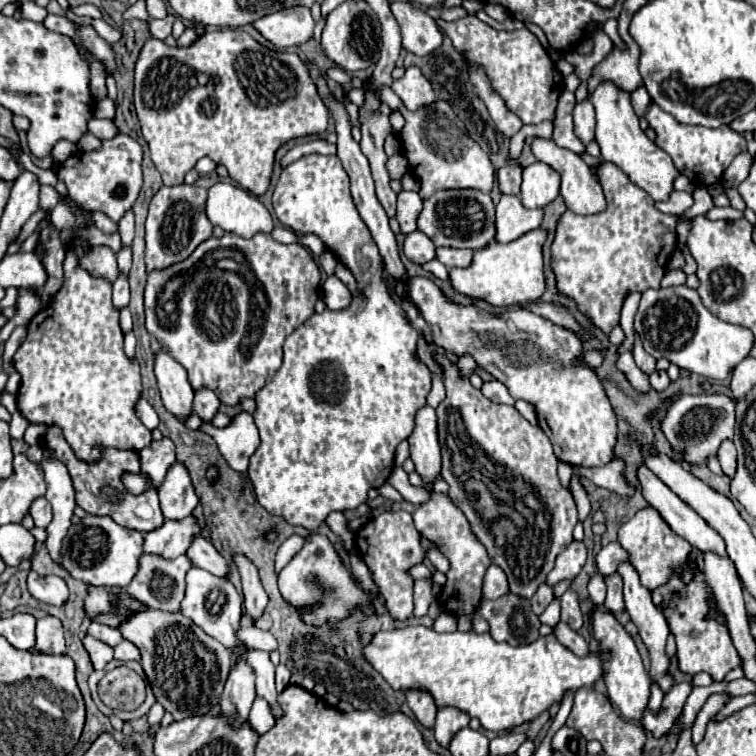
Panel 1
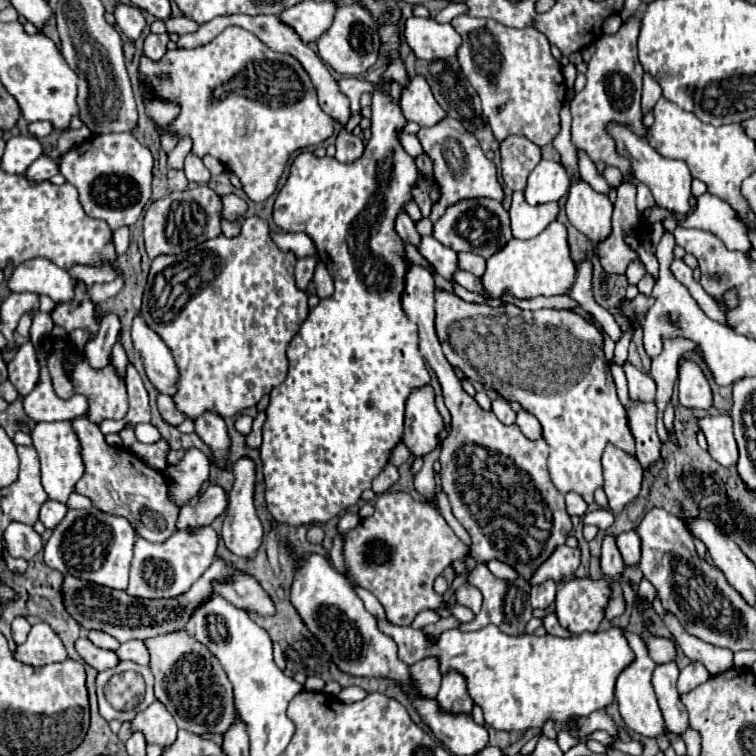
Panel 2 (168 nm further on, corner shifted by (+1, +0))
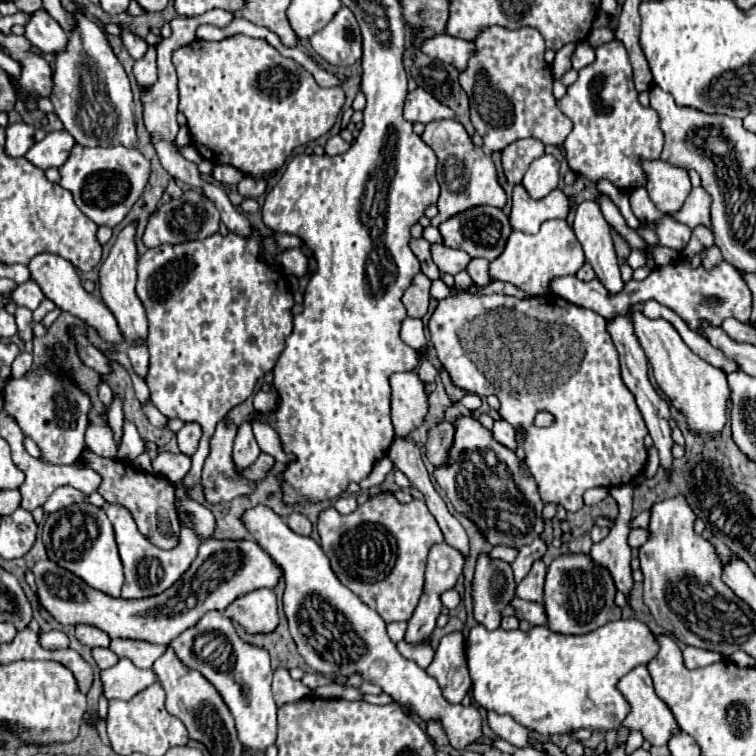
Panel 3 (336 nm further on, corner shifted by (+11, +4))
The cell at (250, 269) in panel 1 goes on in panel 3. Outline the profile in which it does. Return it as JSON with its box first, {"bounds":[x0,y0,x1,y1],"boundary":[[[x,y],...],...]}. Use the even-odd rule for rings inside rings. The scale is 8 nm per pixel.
{"bounds":[138,231,293,491],"boundary":[[[254,231],[250,239],[228,233],[222,237],[214,233],[202,241],[188,241],[182,245],[160,245],[148,249],[138,261],[138,297],[148,315],[146,345],[150,351],[148,387],[152,403],[170,419],[196,421],[202,425],[204,439],[192,455],[192,467],[182,481],[182,489],[190,491],[200,483],[202,465],[210,453],[210,439],[214,427],[226,413],[246,401],[256,381],[274,369],[284,341],[292,333],[293,294],[286,277],[272,269],[262,259],[262,235]]]}

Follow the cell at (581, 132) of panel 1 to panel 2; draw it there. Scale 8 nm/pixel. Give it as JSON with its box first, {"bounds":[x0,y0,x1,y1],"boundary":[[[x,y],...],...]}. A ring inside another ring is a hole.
{"bounds":[570,15,646,175],"boundary":[[[636,15],[628,17],[628,21],[620,27],[614,35],[602,35],[596,41],[596,53],[588,63],[586,71],[586,87],[574,95],[570,103],[572,113],[572,143],[578,149],[584,149],[594,163],[604,161],[606,165],[618,167],[624,175],[630,175],[630,163],[616,155],[612,137],[604,131],[608,121],[620,121],[632,127],[636,133],[646,135],[642,125],[642,111],[640,111],[640,93],[642,93],[642,65],[636,53],[636,39],[638,39],[640,19]]]}

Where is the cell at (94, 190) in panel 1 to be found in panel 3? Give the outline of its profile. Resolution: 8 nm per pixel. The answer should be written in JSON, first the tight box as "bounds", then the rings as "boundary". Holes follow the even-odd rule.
{"bounds":[60,145,150,227],"boundary":[[[74,145],[68,161],[60,167],[60,175],[60,185],[74,195],[78,209],[86,217],[90,217],[96,225],[116,227],[142,195],[148,183],[150,163],[138,149],[126,149],[122,145],[108,149]]]}

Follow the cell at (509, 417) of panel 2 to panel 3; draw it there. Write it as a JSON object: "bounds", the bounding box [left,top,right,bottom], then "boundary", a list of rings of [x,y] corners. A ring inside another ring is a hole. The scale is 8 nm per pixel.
{"bounds":[494,419,518,451],"boundary":[[[498,419],[494,423],[494,437],[496,437],[496,441],[500,441],[500,445],[516,451],[516,447],[518,447],[518,443],[516,443],[516,431],[514,431],[514,427],[510,423]]]}

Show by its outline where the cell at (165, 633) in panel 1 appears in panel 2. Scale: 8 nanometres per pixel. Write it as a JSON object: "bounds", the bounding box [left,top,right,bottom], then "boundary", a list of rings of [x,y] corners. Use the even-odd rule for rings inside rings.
{"bounds":[144,629,234,735],"boundary":[[[178,629],[178,633],[148,637],[144,645],[150,653],[154,695],[166,705],[178,727],[198,735],[226,733],[234,717],[232,685],[220,661],[210,653],[210,649],[206,649],[206,645],[200,641],[194,641],[186,629]]]}

